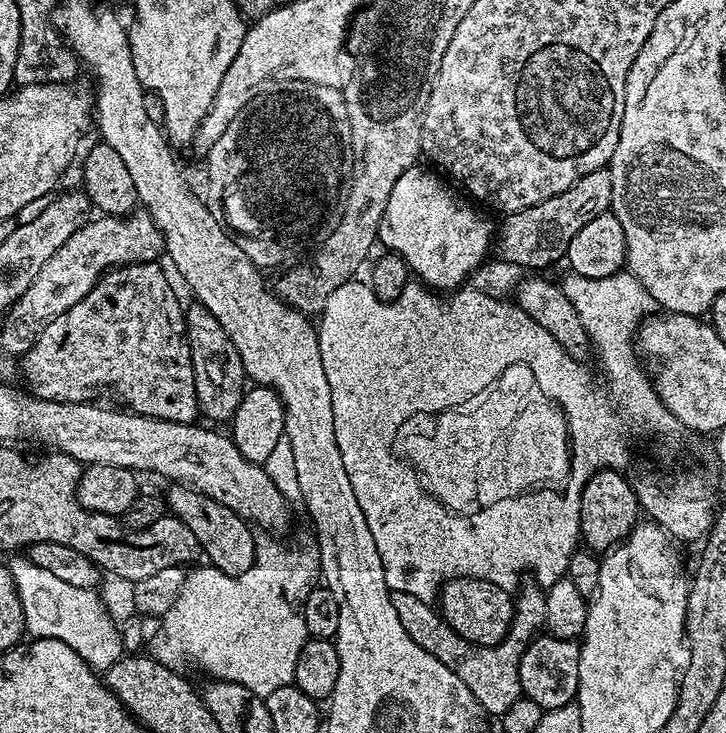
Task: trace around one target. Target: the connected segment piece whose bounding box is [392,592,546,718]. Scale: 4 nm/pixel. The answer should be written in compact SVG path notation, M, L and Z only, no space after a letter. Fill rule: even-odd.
M392 592L392 601L394 610L398 610L398 618L406 634L410 634L410 638L414 638L414 642L418 642L422 650L434 654L434 658L438 658L442 666L450 666L450 670L454 670L454 674L458 674L458 678L466 682L470 694L478 698L478 702L489 717L504 716L506 710L510 710L510 706L514 706L514 702L520 700L522 693L518 668L522 662L522 654L528 643L541 635L545 627L546 598L543 594L537 595L536 600L528 596L525 600L515 601L516 617L512 620L512 626L503 642L495 644L493 648L481 648L479 644L462 638L444 621L444 617L432 604L414 598L414 594Z

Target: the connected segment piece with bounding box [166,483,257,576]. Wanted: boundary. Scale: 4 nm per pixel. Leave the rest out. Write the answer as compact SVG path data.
M173 483L169 488L172 488L166 492L169 513L186 526L190 526L194 538L200 544L200 552L208 555L207 563L222 570L227 576L246 574L256 557L257 542L257 537L252 536L253 529L248 521L234 514L234 510L222 506L222 502L214 502L214 498L193 488L187 488L185 484Z

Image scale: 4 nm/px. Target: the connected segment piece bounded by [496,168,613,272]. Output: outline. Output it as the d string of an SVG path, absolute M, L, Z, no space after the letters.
M599 168L583 175L578 183L568 187L562 194L505 217L501 228L499 225L496 238L497 257L530 272L545 271L544 268L567 255L571 239L586 223L611 209L612 198L613 178L608 168Z

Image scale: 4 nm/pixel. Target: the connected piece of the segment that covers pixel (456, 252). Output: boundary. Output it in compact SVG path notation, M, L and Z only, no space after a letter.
M420 167L406 170L406 174L394 182L394 190L390 190L390 198L386 201L386 214L382 214L378 240L381 245L385 244L387 251L400 255L408 263L409 273L427 287L433 290L455 290L467 281L475 268L489 259L488 247L491 249L494 244L494 224L492 228L491 222L479 212L481 209L471 199L465 198L455 187L447 188L431 172L431 167Z

